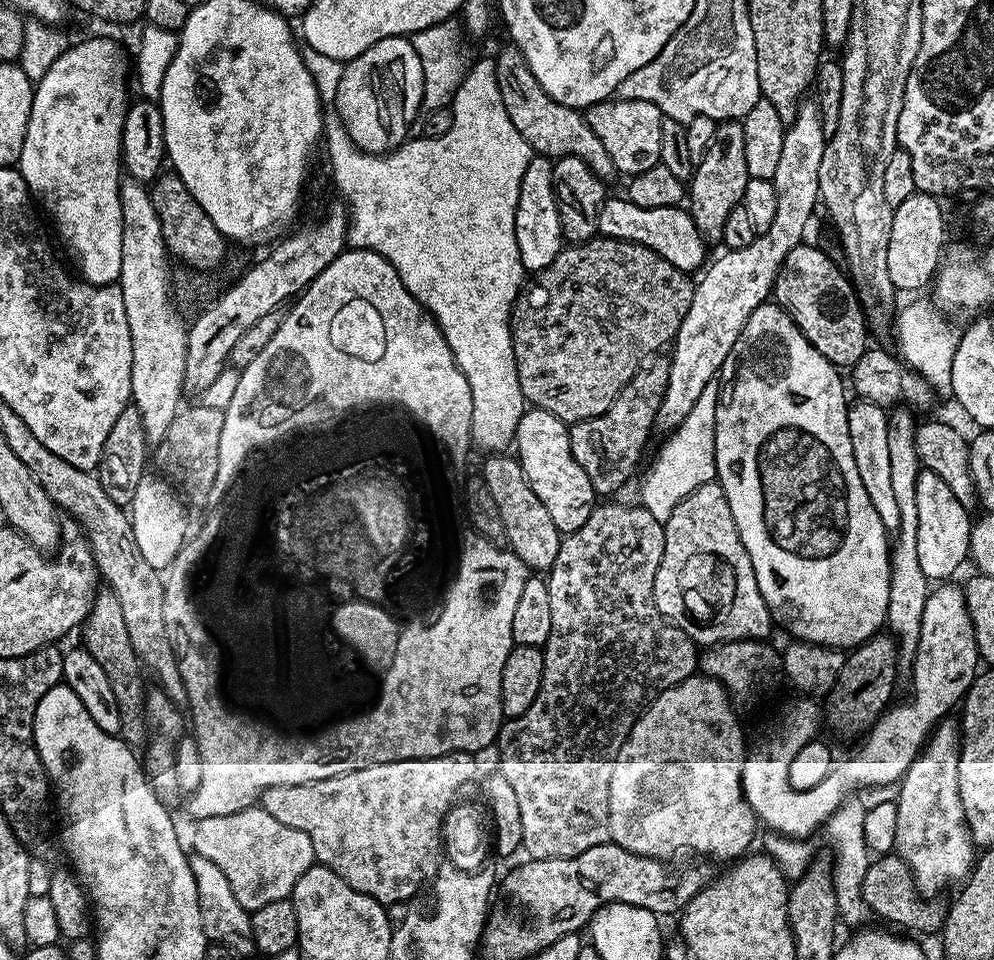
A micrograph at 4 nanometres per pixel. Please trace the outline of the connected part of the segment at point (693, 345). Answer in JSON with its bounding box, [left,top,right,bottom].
[656,102,826,430]

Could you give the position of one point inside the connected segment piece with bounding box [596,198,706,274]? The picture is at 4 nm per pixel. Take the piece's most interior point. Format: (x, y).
(670, 232)

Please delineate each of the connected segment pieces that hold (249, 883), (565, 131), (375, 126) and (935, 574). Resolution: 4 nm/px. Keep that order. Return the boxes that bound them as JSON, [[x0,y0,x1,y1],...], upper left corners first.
[[191,806,316,914],[494,46,618,182],[334,36,423,154],[918,470,974,582]]

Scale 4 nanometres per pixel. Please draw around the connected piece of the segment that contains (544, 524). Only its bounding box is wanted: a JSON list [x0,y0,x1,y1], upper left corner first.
[482,454,562,574]

